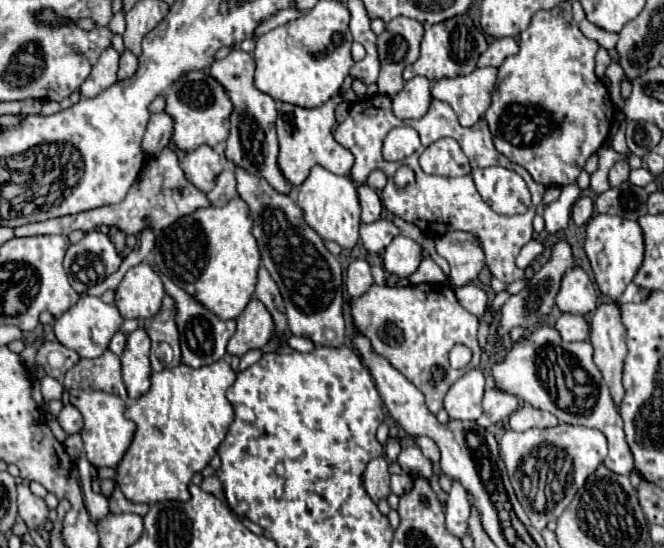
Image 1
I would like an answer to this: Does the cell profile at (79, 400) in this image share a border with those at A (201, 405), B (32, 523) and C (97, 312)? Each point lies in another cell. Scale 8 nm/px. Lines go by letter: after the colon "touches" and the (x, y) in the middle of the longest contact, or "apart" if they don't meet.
A: touches (133, 433)
B: apart
C: apart

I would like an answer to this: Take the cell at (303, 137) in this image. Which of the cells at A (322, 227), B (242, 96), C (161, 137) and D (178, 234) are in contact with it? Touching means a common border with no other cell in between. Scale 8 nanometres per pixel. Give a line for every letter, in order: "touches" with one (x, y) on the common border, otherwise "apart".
A: touches (322, 167)
B: touches (279, 149)
C: apart
D: apart

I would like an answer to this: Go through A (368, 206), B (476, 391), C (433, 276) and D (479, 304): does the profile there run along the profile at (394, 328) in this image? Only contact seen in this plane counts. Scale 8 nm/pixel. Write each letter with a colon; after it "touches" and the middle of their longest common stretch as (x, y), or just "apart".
A: apart
B: touches (455, 381)
C: touches (427, 282)
D: touches (463, 305)

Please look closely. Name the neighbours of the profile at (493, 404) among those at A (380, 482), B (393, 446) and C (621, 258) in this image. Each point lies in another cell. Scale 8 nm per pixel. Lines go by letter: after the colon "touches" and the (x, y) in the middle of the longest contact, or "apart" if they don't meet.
A: apart
B: apart
C: apart

